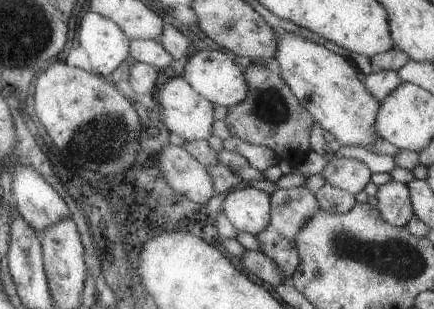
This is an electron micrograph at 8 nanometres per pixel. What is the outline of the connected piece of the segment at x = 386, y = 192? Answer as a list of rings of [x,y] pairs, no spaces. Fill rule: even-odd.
[[[389,180],[385,184],[378,185],[375,193],[375,208],[380,213],[382,220],[390,226],[404,227],[406,222],[414,216],[408,196],[405,184]]]

